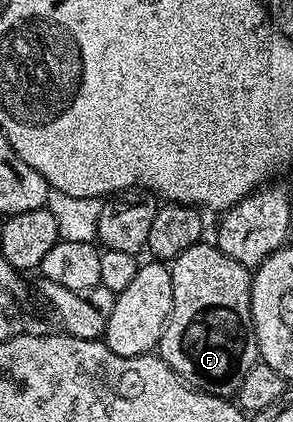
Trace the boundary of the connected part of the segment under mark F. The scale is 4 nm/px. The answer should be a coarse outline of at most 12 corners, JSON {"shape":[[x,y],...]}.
{"shape":[[211,242],[169,267],[157,355],[234,397],[260,363],[252,273]]}

